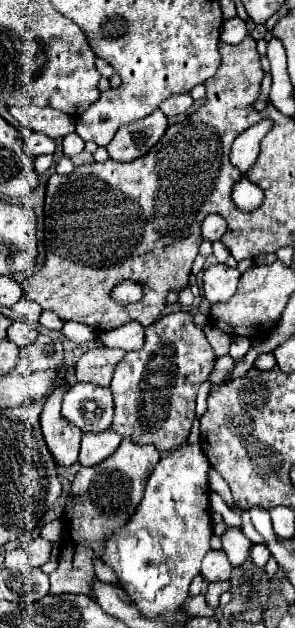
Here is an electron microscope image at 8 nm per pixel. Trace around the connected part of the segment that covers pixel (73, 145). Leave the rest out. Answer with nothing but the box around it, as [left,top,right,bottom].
[64,133,84,157]

